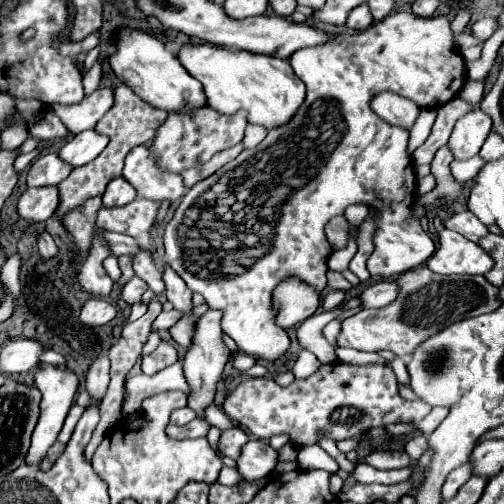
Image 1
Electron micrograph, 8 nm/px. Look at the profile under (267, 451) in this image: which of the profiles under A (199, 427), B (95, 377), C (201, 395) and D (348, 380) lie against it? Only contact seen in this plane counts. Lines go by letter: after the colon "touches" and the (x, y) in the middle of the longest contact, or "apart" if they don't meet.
A: apart
B: apart
C: apart
D: touches (259, 438)

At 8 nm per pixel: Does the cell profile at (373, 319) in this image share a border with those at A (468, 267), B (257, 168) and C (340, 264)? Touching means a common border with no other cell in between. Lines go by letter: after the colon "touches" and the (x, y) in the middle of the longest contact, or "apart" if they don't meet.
A: touches (451, 274)
B: touches (410, 269)
C: apart

